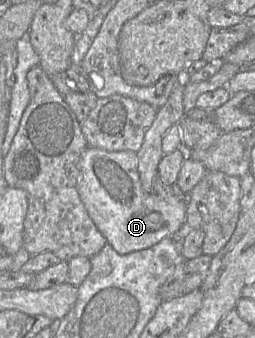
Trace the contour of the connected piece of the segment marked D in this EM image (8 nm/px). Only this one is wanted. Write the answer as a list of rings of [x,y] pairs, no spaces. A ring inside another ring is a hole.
[[[87,146],[78,163],[77,190],[97,229],[121,255],[150,248],[185,225],[186,196],[178,193],[178,197],[163,199],[145,191],[134,151],[106,151]]]

